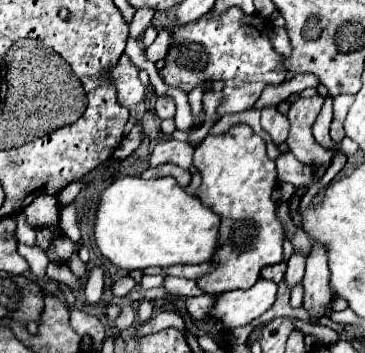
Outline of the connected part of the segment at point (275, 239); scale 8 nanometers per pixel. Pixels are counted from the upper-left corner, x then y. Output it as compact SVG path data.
M238 124L238 126L232 126L226 134L206 136L194 152L194 166L202 174L202 186L196 196L222 218L218 250L212 258L218 262L218 268L212 274L206 274L196 282L208 294L220 294L220 292L236 290L236 288L250 288L260 278L262 266L280 264L284 260L284 254L282 254L284 228L276 216L278 206L272 200L278 174L276 174L276 164L266 156L266 142L248 124Z

